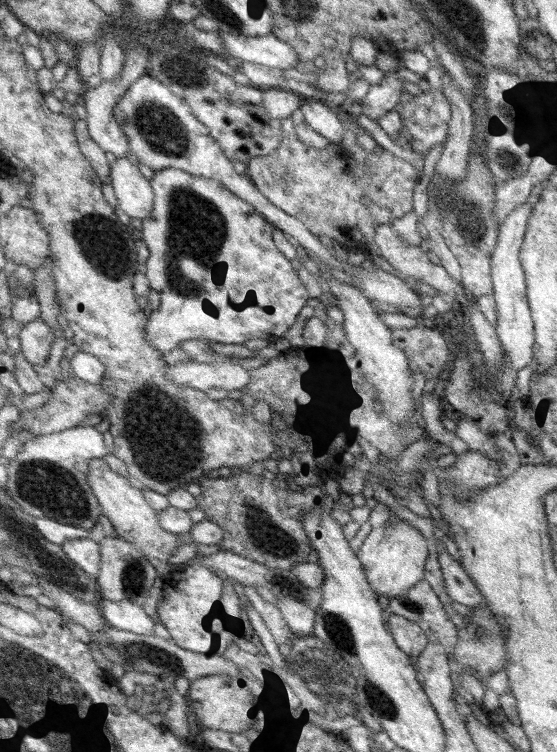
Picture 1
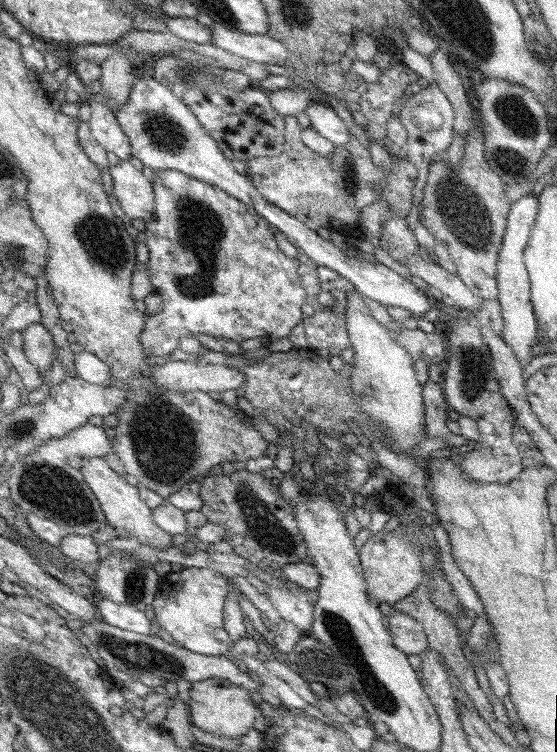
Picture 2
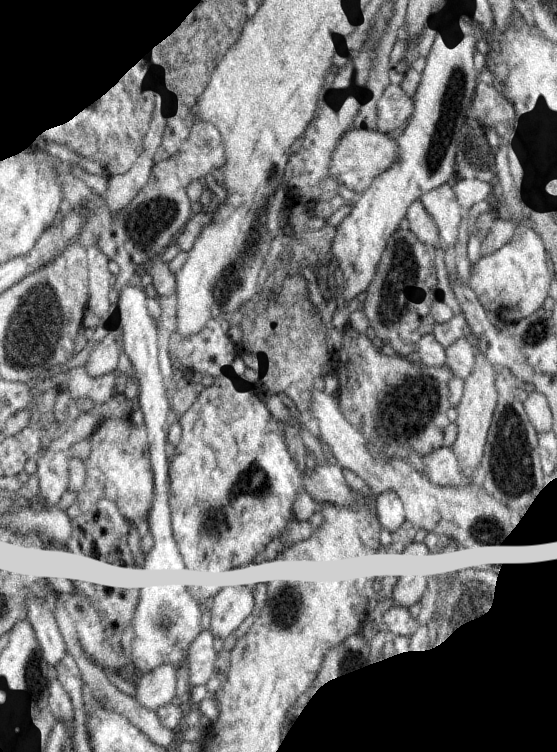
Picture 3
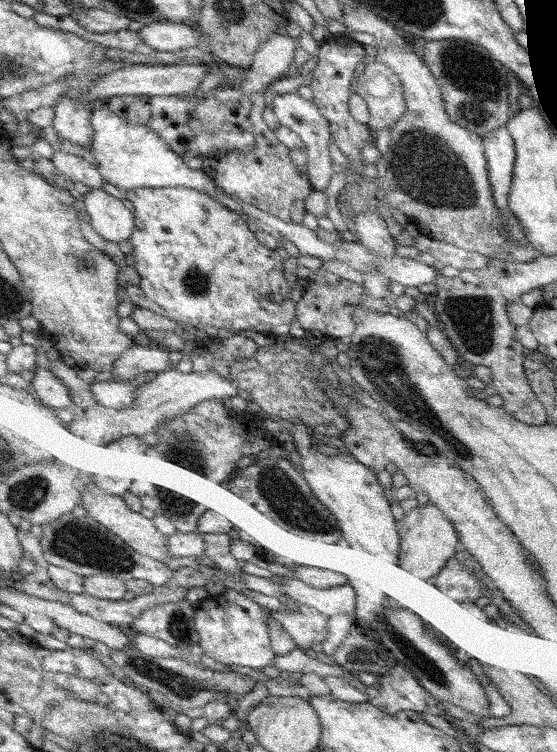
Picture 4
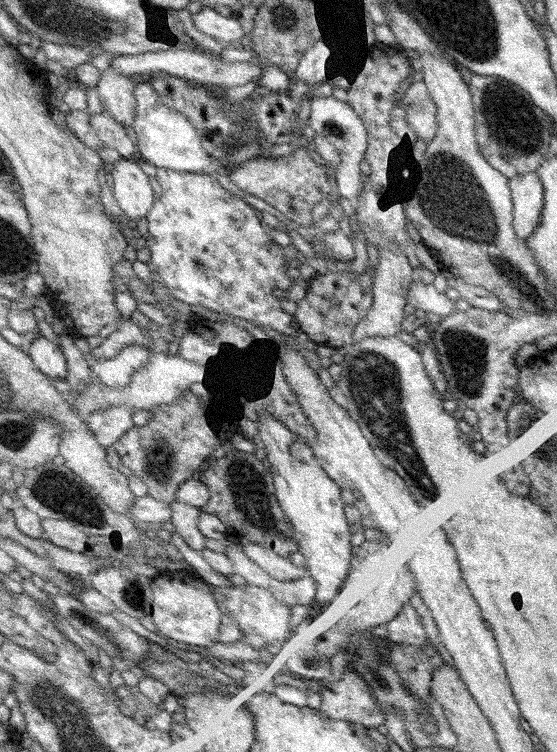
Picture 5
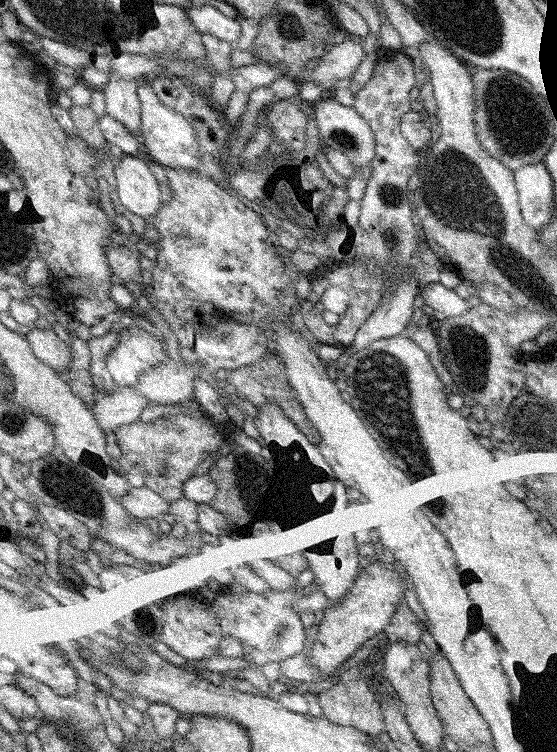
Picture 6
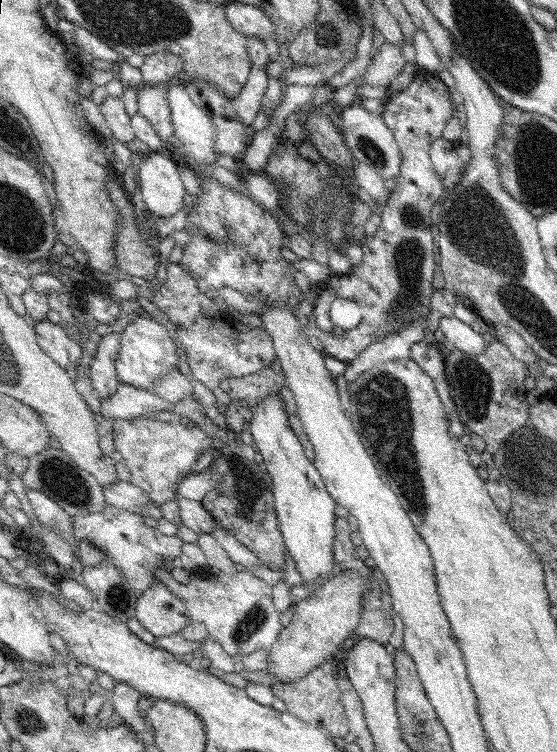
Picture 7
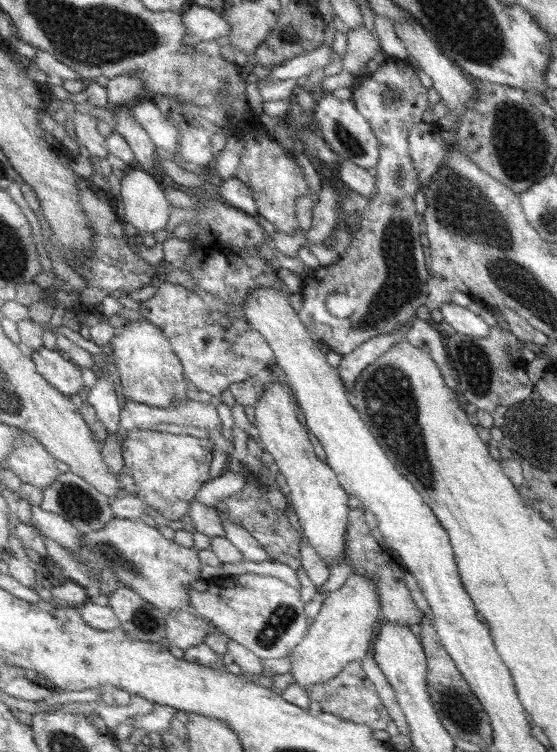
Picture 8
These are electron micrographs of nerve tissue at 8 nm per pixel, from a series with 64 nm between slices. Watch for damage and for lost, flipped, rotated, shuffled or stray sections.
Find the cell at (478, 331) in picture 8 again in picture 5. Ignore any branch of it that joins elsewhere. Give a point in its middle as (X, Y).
(424, 297)

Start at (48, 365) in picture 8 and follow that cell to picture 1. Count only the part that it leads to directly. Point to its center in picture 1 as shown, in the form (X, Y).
(37, 340)

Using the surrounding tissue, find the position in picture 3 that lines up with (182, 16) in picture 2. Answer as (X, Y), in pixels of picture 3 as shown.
(64, 686)

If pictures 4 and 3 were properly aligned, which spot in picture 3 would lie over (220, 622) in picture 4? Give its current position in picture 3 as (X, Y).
(515, 294)

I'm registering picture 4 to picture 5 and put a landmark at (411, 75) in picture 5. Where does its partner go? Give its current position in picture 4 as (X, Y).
(366, 59)

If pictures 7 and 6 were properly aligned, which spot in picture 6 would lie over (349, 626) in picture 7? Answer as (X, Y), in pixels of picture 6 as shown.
(377, 626)

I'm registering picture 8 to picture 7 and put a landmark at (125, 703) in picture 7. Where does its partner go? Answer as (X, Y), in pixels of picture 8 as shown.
(161, 717)

